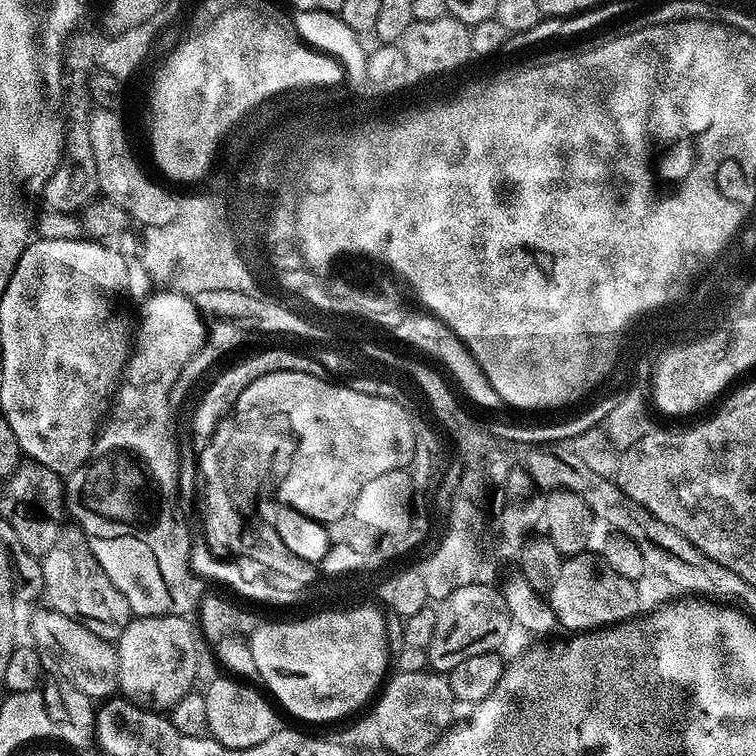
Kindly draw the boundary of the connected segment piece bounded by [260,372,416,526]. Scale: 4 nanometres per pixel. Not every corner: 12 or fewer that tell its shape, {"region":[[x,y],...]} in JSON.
{"region":[[298,372],[260,392],[292,416],[284,503],[321,524],[413,463],[396,402]]}

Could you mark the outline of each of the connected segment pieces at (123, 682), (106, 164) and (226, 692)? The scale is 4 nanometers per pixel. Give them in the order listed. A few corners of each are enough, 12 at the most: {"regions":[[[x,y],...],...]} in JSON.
{"regions":[[[133,618],[114,644],[119,691],[172,709],[200,664],[193,621]],[[119,112],[88,122],[100,191],[145,229],[179,216],[179,199],[144,173]],[[236,678],[203,689],[211,739],[253,748],[282,727],[259,687]]]}

